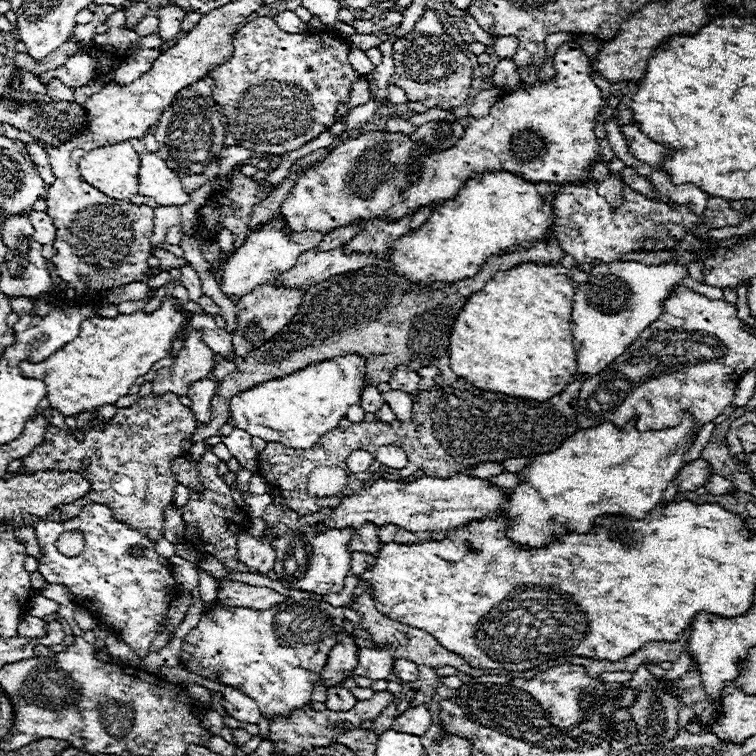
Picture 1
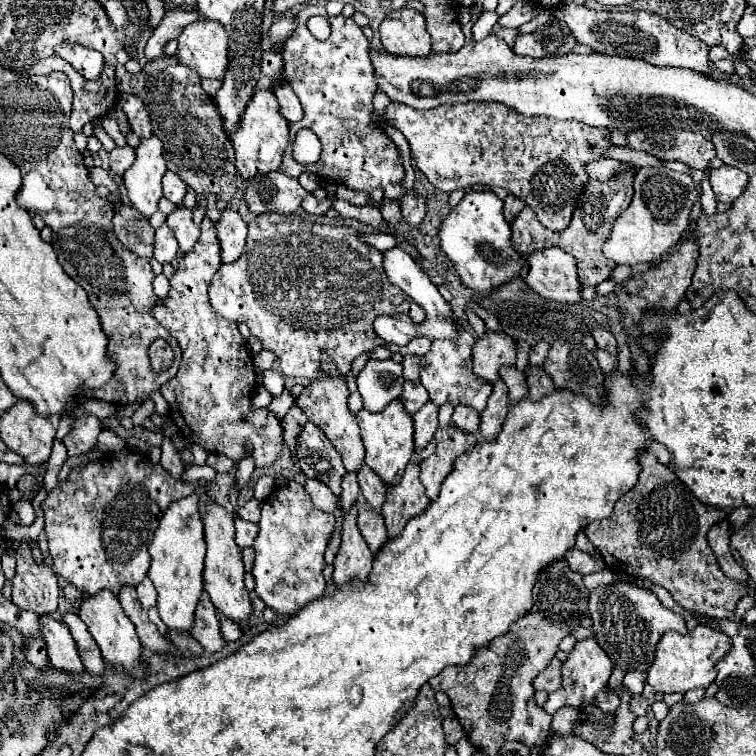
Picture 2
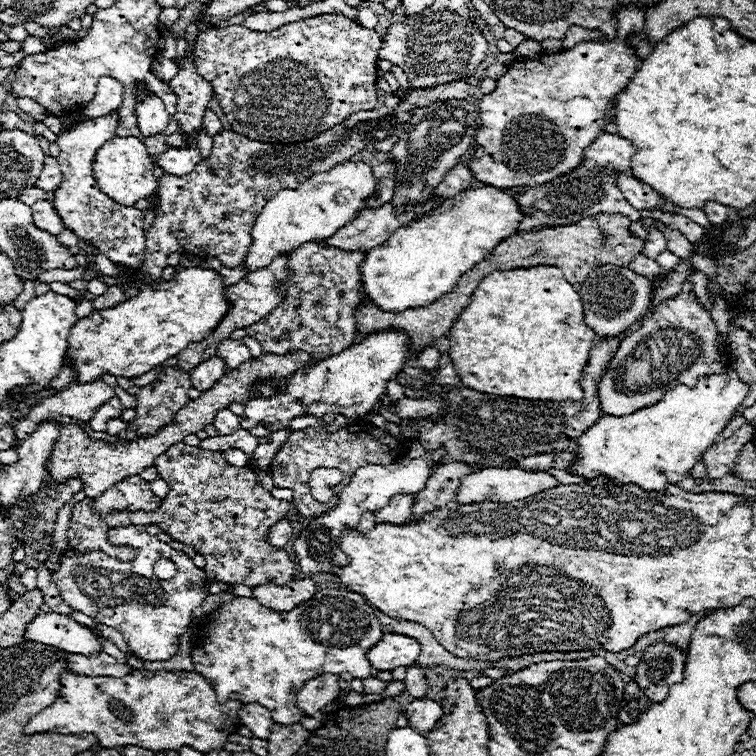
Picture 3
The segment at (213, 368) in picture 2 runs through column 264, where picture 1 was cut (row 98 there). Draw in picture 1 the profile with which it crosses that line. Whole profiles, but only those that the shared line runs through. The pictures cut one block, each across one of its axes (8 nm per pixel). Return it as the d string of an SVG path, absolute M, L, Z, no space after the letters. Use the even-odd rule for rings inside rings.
M426 10L416 22L414 30L394 42L392 48L396 72L392 74L390 84L400 86L412 102L420 102L426 108L448 110L460 106L468 98L472 82L472 62L440 28L442 24L438 12Z

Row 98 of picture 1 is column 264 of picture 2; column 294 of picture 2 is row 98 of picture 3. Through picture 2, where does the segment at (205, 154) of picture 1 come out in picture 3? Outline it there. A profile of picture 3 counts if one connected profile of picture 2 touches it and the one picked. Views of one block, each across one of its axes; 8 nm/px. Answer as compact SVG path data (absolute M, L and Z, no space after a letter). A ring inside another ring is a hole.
M195 22L188 24L188 28L186 28L188 56L182 60L178 76L172 82L168 82L168 86L172 86L172 90L178 96L178 114L176 114L178 130L192 134L192 138L196 136L196 130L202 128L204 110L206 110L210 98L214 96L212 86L196 74L196 70L194 70L196 66L190 60L190 44L195 43L199 28Z

